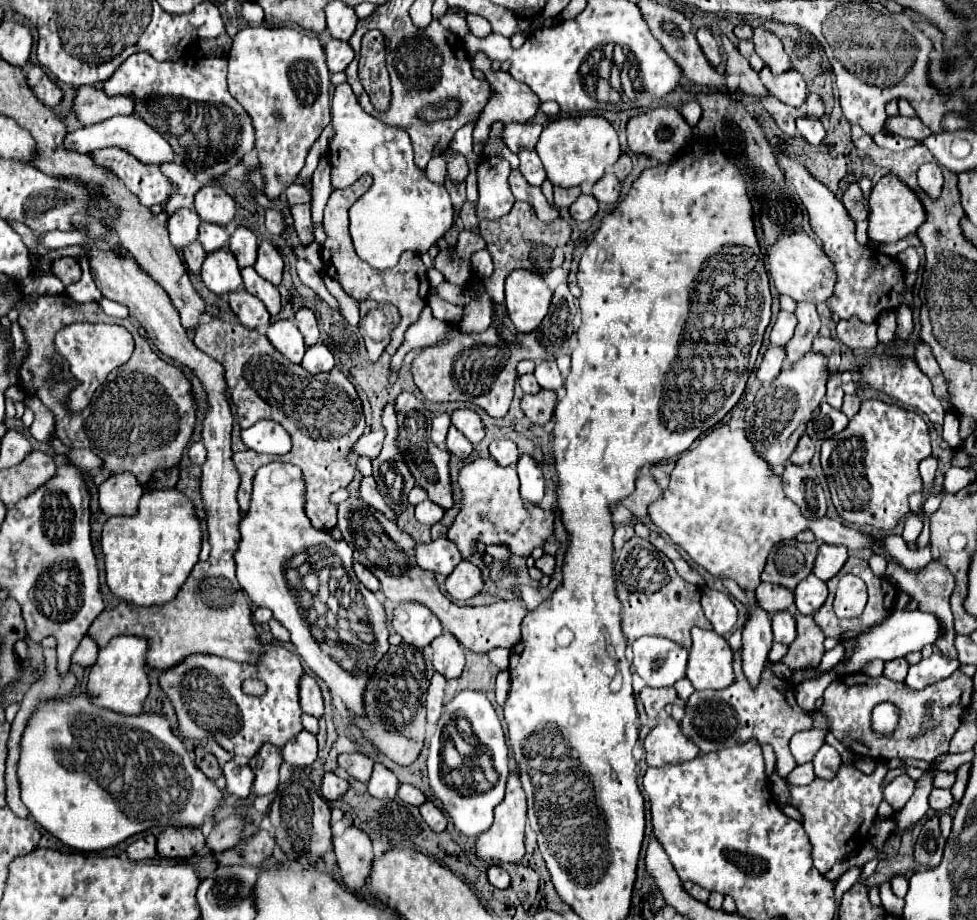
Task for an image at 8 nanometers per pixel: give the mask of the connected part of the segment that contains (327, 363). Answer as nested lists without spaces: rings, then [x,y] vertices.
[[[317,342],[315,346],[307,348],[301,366],[311,374],[319,374],[319,372],[329,372],[335,366],[335,362],[331,350],[323,342]]]

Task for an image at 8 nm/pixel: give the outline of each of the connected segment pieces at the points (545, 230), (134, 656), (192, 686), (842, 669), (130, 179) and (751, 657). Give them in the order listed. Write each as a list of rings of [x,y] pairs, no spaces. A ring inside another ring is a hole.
[[[515,202],[513,210],[509,214],[505,214],[497,220],[481,220],[479,234],[487,242],[487,250],[491,252],[493,264],[495,264],[491,278],[485,280],[485,288],[487,288],[487,294],[495,302],[501,304],[501,302],[505,302],[503,282],[509,272],[513,272],[517,268],[527,268],[539,276],[545,276],[551,268],[555,268],[563,262],[563,250],[571,236],[571,226],[561,218],[557,218],[551,224],[545,224],[533,214],[533,206],[529,206],[529,202]]]
[[[115,636],[111,642],[99,650],[97,662],[91,666],[87,690],[93,694],[97,706],[111,708],[121,714],[141,714],[141,704],[149,694],[149,678],[145,672],[145,656],[149,644],[139,636]]]
[[[265,644],[265,650],[267,654],[255,666],[213,656],[189,656],[159,678],[161,688],[173,702],[179,730],[185,738],[213,738],[229,754],[251,758],[265,742],[283,748],[303,728],[297,690],[303,676],[301,660],[283,646]],[[247,678],[265,682],[267,692],[263,696],[247,696],[241,690]]]
[[[895,610],[881,626],[873,628],[871,634],[861,636],[851,660],[845,666],[841,666],[841,664],[835,666],[835,670],[837,670],[837,674],[847,674],[847,672],[861,670],[861,666],[867,664],[873,658],[879,658],[879,660],[885,660],[885,662],[895,660],[895,658],[903,658],[911,652],[923,650],[923,646],[927,646],[927,644],[935,644],[941,634],[943,634],[943,626],[941,626],[941,620],[935,614],[921,612],[921,610],[915,610],[915,612]]]
[[[121,148],[95,150],[91,156],[97,164],[107,166],[113,174],[117,174],[135,196],[143,196],[143,206],[151,208],[169,200],[171,184],[161,174],[159,166],[141,164],[137,158],[133,158],[129,152]]]
[[[753,604],[751,618],[743,628],[743,650],[741,650],[743,672],[753,688],[761,680],[771,644],[773,644],[773,632],[771,632],[769,614],[761,610],[757,604]]]

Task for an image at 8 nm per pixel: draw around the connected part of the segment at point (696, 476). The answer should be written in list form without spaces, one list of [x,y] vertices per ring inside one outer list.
[[[727,424],[713,428],[699,440],[695,448],[679,456],[671,472],[669,488],[663,492],[661,500],[649,506],[649,518],[661,532],[665,532],[671,538],[673,544],[681,546],[691,556],[693,562],[697,562],[701,568],[705,568],[709,574],[717,578],[735,580],[749,594],[753,594],[753,590],[759,586],[759,576],[765,568],[767,556],[773,550],[773,546],[795,538],[799,532],[811,530],[819,542],[843,544],[849,550],[863,550],[863,548],[873,550],[875,544],[873,534],[863,534],[855,528],[839,524],[839,520],[831,520],[827,516],[817,520],[805,518],[799,506],[793,504],[783,494],[781,476],[773,474],[771,466],[753,450],[753,444],[745,436],[745,430],[743,428],[731,430]]]

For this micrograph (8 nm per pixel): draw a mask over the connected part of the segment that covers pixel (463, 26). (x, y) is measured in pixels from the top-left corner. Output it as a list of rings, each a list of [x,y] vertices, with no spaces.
[[[443,14],[443,16],[439,18],[439,22],[441,22],[447,30],[459,34],[461,38],[469,32],[469,26],[467,26],[465,18],[461,18],[461,16],[455,16],[455,14]]]

